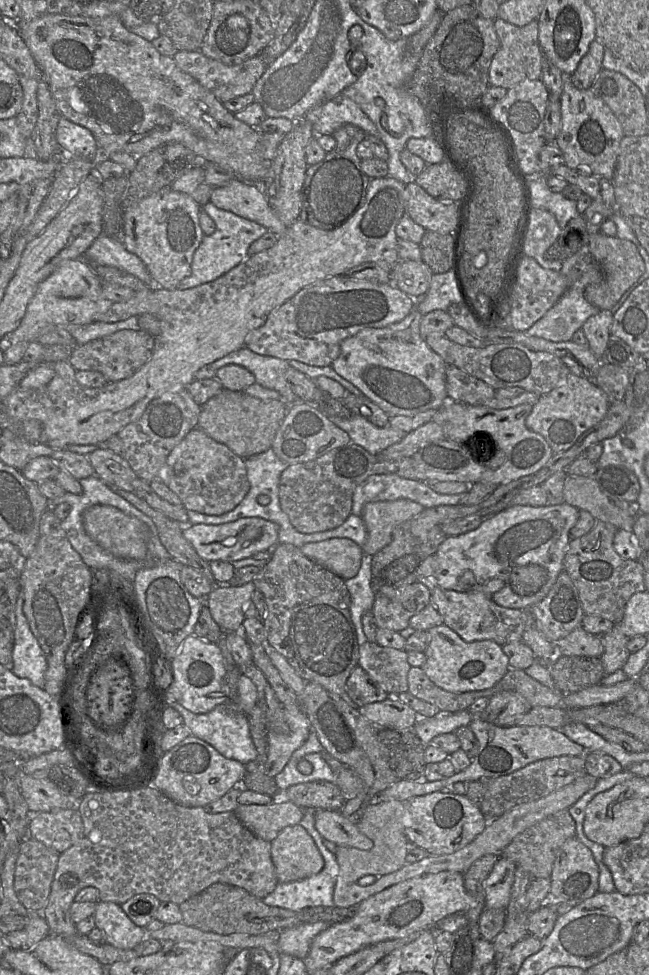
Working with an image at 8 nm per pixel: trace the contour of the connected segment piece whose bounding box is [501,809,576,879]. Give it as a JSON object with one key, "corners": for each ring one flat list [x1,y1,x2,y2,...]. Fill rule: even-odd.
{"corners":[[564,809,524,830,503,850,501,856,522,868,531,879,550,878,559,849,572,837,576,837,576,824,569,810]]}

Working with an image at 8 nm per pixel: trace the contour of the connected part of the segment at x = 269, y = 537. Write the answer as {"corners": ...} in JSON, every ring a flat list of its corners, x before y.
{"corners":[[258,517,240,518,219,525,180,523,180,527,183,537,195,549,196,553,208,562,225,561,232,563,250,558,260,551,272,551,279,543,279,526]]}

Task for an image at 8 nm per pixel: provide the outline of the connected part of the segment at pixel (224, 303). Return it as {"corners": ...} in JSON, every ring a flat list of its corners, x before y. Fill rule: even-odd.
{"corners":[[390,177,371,179,364,204,340,228,321,230,297,219,283,235,277,236,274,246,248,257,215,281,187,290,167,290,154,286,135,292,127,301,113,303,105,313,97,315,94,322,113,323,145,313,154,315,160,321,161,331,154,338,154,351,148,362,129,378,108,383,101,388,81,386,75,379,76,370,68,361,41,363,40,365,53,368,55,374,52,380,36,389,21,389,18,385,2,402,13,420,11,431,19,436,22,422,35,419,41,422,44,428,41,441,49,443,48,446,53,449,105,442,123,427,138,420,152,400,166,392,186,388,195,380,194,375,201,367,245,347,246,336,262,326,271,311,302,288,329,277,345,275,353,267,368,262,384,261,393,269,401,261,397,252,396,226,406,213,405,188,404,183]]}

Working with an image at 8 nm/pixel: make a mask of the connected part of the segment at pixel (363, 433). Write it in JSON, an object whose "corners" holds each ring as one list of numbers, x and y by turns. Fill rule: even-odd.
{"corners":[[352,414,350,418,327,416,337,427,344,430,351,441,368,451,378,455,384,449,401,441,407,433,389,424,378,427,363,416]]}

